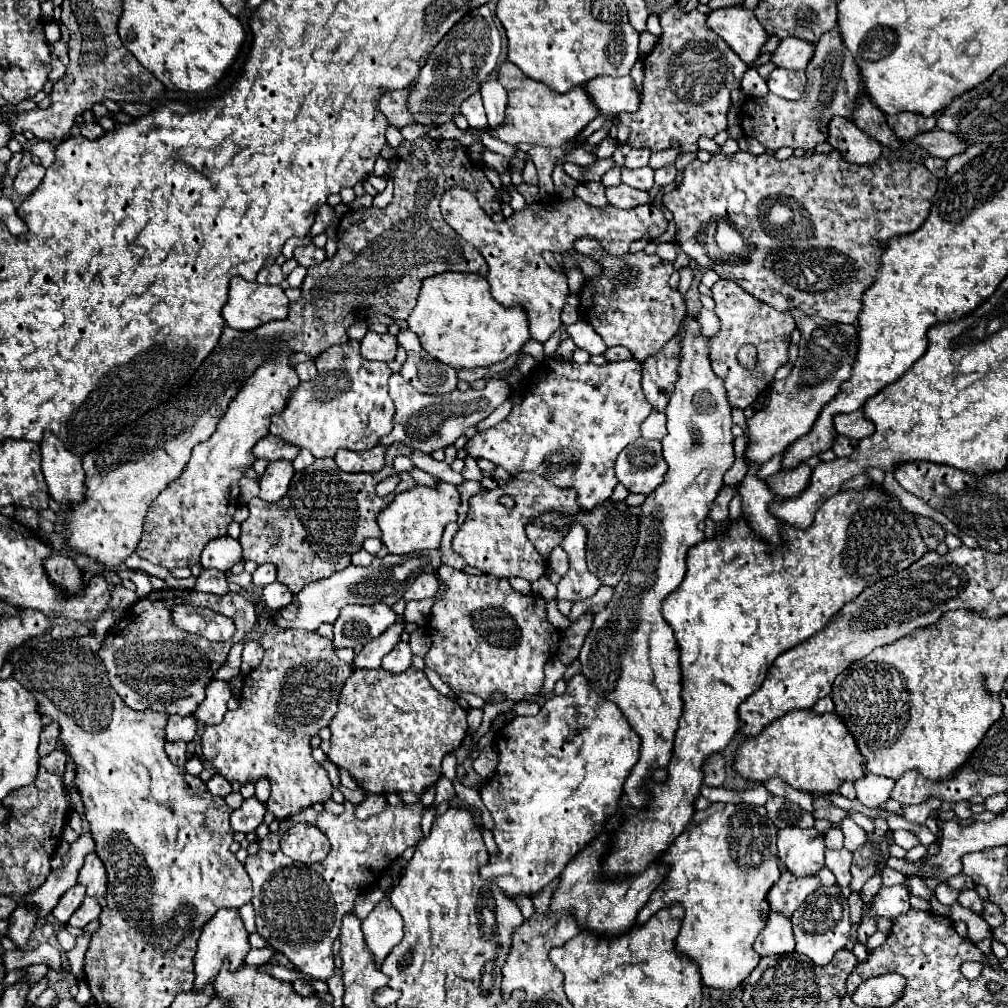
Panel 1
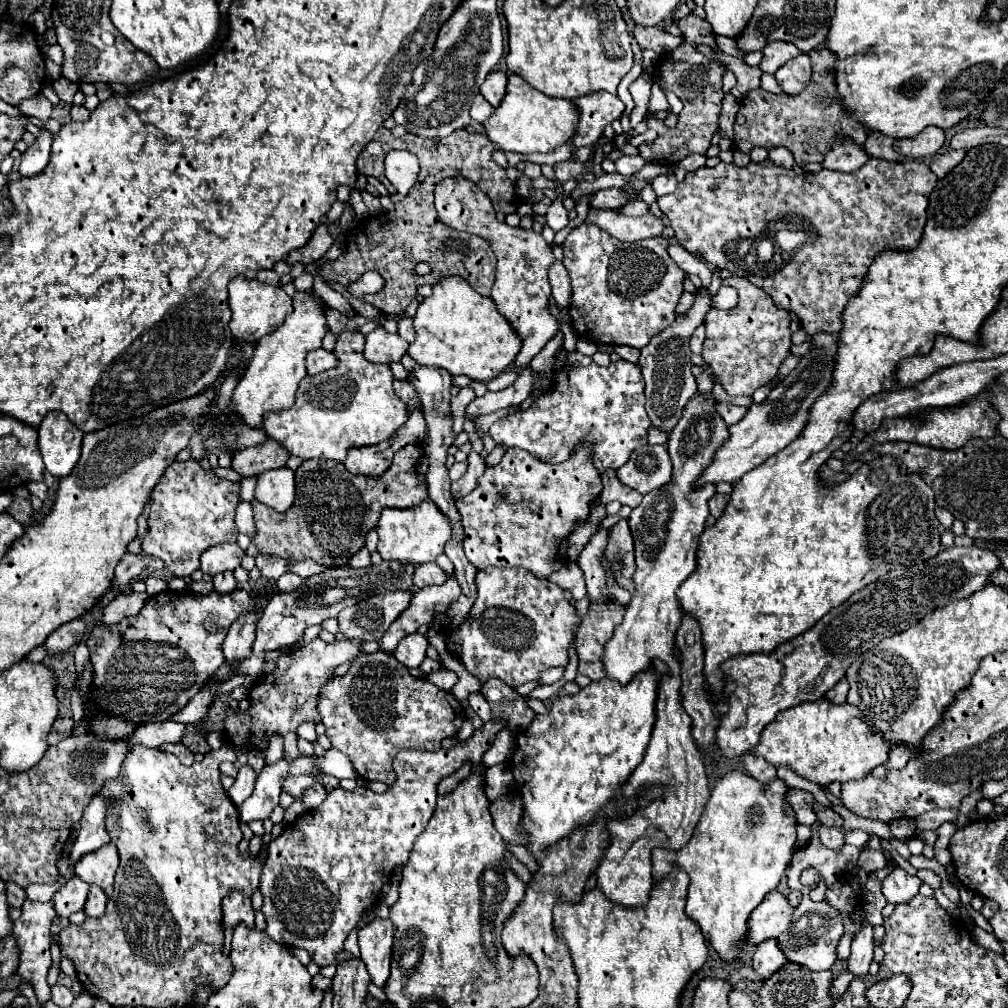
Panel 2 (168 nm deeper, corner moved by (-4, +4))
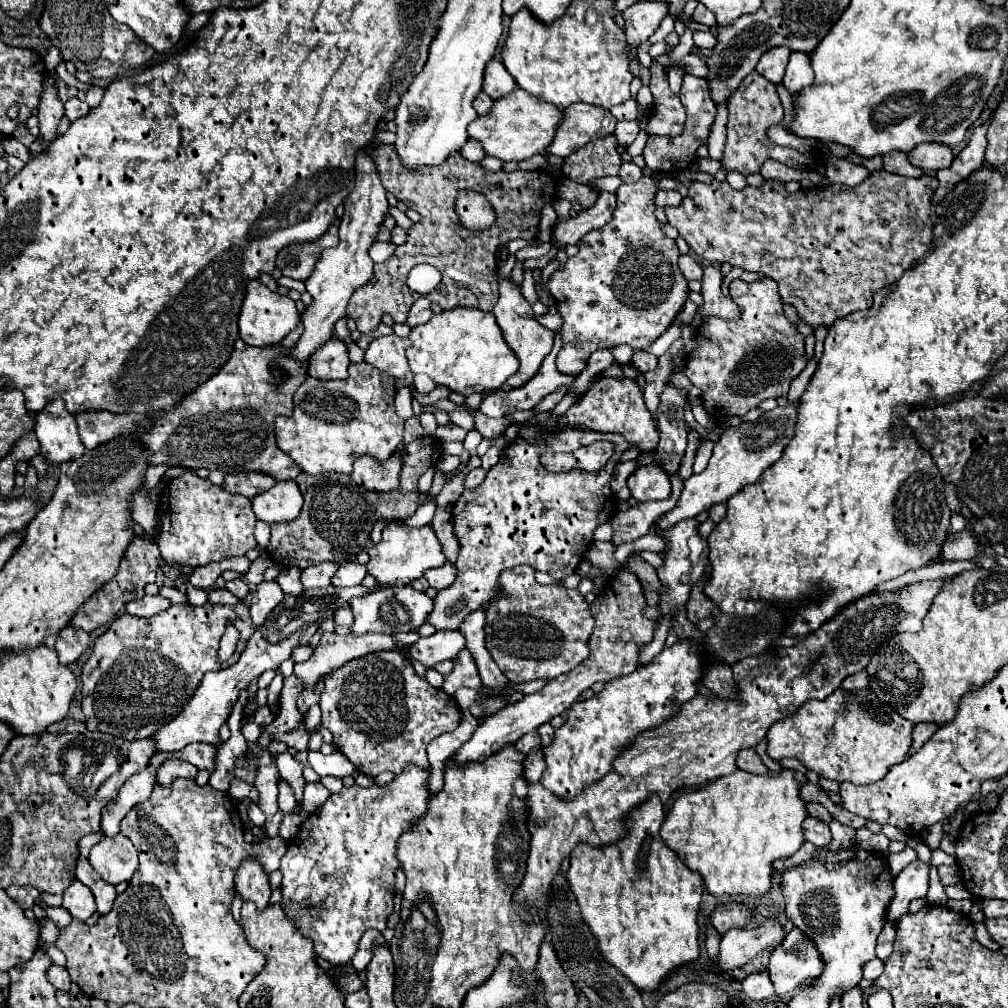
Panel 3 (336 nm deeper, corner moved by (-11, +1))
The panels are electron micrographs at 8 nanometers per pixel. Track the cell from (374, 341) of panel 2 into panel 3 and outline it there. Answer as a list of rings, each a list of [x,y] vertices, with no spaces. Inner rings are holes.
[[[397,335],[377,337],[371,341],[369,349],[365,351],[365,363],[399,379],[409,371],[407,357],[405,357],[407,347],[409,347],[409,341]]]

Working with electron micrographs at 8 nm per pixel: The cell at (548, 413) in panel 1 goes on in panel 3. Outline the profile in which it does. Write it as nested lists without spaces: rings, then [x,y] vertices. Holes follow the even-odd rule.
[[[603,377],[599,379],[591,391],[587,391],[575,405],[571,405],[571,409],[563,415],[563,417],[557,417],[557,419],[549,419],[547,423],[543,425],[535,425],[535,427],[521,427],[519,429],[519,435],[523,439],[527,439],[529,443],[533,443],[537,437],[541,437],[543,431],[551,429],[551,427],[561,427],[561,425],[579,425],[579,427],[587,427],[587,429],[593,429],[593,431],[613,431],[613,433],[623,433],[627,435],[629,443],[637,443],[639,449],[643,451],[649,451],[649,449],[655,449],[657,447],[657,441],[659,441],[659,433],[655,429],[655,423],[645,407],[645,401],[643,401],[643,393],[639,389],[639,385],[631,379],[611,379],[611,377]]]

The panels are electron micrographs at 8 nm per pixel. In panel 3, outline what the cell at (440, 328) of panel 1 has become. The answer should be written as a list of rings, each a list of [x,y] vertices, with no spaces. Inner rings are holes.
[[[467,307],[433,315],[429,323],[411,329],[409,341],[409,371],[415,375],[425,373],[433,379],[435,385],[445,385],[453,393],[465,397],[471,393],[487,395],[501,389],[507,377],[511,377],[519,365],[519,361],[511,357],[511,349],[507,347],[507,343],[503,343],[503,335],[499,331],[499,325],[495,323],[495,315]]]

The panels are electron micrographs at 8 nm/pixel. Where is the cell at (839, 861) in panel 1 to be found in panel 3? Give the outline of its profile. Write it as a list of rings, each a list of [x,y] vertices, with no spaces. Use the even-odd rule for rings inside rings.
[[[805,817],[803,821],[803,835],[805,835],[805,841],[813,843],[813,845],[827,845],[831,843],[831,831],[827,827],[827,823],[815,819],[815,817]]]

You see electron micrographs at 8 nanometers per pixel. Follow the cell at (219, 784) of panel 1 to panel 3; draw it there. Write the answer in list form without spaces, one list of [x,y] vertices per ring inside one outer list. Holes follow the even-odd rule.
[[[233,779],[231,781],[231,789],[229,789],[229,795],[233,799],[251,799],[253,803],[259,803],[259,793],[253,785],[241,781],[241,779]]]

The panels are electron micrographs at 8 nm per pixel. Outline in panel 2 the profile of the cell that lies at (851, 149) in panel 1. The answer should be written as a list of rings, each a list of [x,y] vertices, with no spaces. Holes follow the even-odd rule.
[[[838,136],[830,152],[826,154],[822,166],[840,172],[856,172],[862,164],[868,162],[868,152],[862,144],[856,144],[850,136]]]

